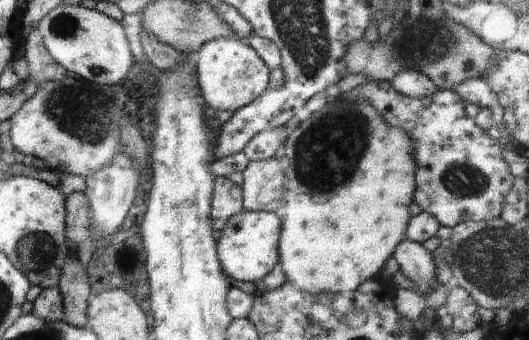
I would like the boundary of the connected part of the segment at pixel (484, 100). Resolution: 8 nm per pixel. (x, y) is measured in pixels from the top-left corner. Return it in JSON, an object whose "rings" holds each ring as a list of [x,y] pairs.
{"rings":[[[484,78],[470,79],[459,84],[454,89],[460,98],[467,103],[477,104],[492,111],[492,120],[496,126],[503,122],[504,109],[498,102],[496,93]]]}

